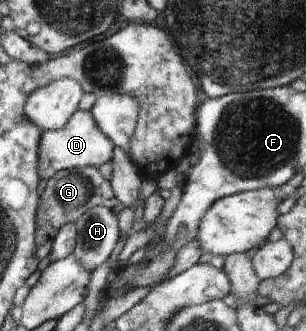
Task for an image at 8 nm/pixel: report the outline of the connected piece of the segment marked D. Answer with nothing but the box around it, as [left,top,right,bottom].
[37,109,114,180]

